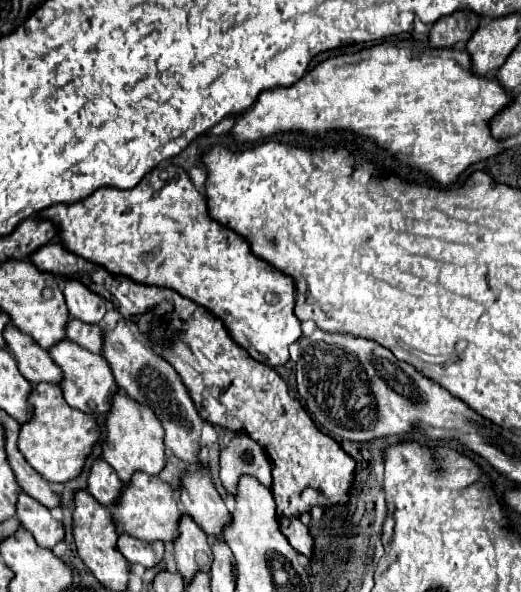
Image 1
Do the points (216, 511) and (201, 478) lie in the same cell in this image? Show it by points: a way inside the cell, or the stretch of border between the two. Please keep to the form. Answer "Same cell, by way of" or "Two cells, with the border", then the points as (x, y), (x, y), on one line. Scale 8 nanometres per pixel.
Same cell, by way of (201, 496)

